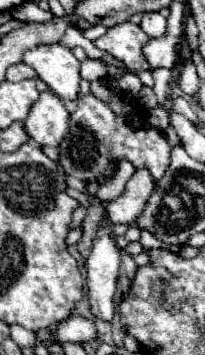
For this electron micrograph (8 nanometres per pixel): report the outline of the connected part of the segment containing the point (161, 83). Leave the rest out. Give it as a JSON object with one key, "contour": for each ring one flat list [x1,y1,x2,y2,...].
{"contour":[[159,68,153,71,153,79,155,79,155,85,153,85,153,91,159,99,159,103,163,105,167,99,165,99,165,91,167,91,167,83,171,81,173,77,173,71,171,69]]}

